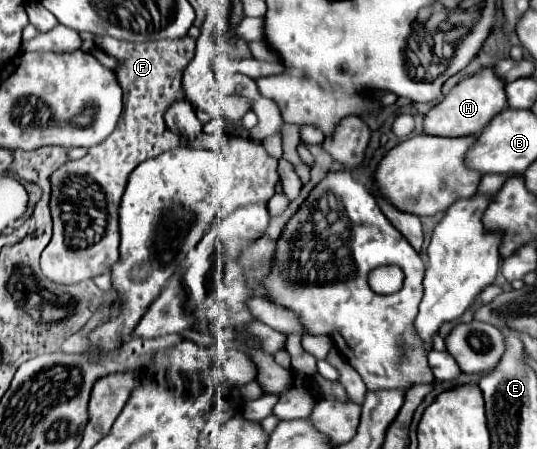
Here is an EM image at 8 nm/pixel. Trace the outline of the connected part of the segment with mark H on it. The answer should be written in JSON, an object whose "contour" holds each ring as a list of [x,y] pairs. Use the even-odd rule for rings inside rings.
{"contour":[[[485,68],[479,74],[459,82],[451,94],[439,102],[423,122],[423,128],[431,136],[467,136],[467,134],[479,134],[495,114],[499,114],[507,106],[507,94],[505,94],[505,82],[497,78],[495,68]]]}

